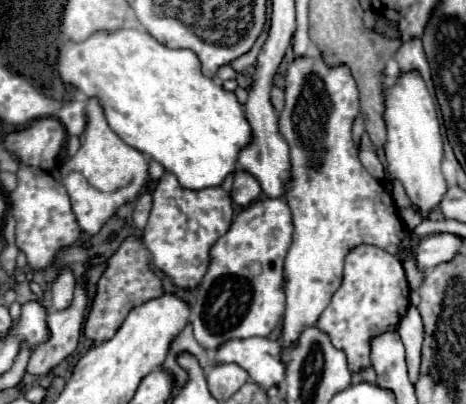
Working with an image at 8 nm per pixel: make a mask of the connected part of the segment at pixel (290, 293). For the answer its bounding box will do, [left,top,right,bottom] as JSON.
[279,58,407,364]

